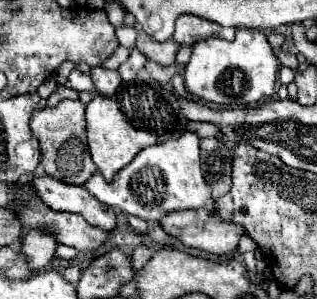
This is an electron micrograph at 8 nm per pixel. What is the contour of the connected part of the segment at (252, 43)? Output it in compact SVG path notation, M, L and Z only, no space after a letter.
M236 29L234 41L212 37L194 45L192 57L184 71L184 83L186 89L202 101L226 107L246 107L274 95L278 67L280 63L260 29Z

